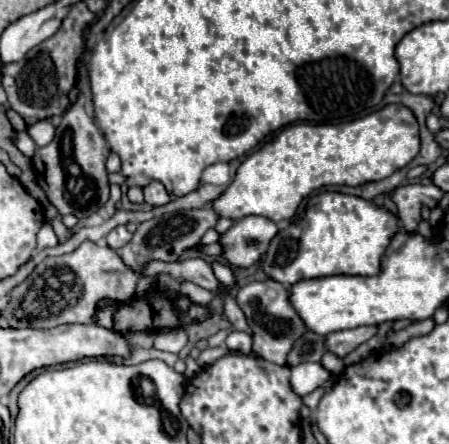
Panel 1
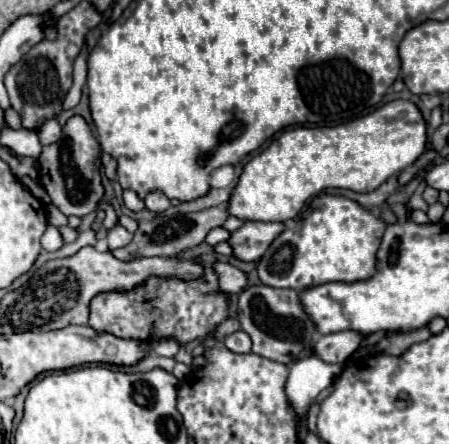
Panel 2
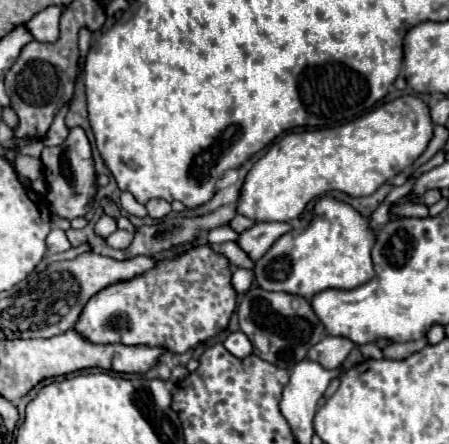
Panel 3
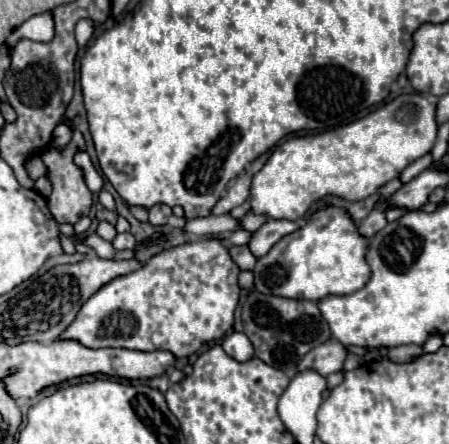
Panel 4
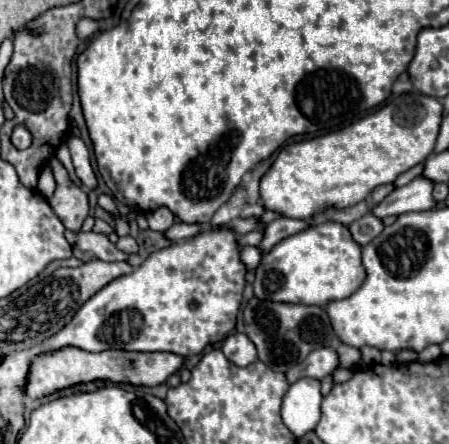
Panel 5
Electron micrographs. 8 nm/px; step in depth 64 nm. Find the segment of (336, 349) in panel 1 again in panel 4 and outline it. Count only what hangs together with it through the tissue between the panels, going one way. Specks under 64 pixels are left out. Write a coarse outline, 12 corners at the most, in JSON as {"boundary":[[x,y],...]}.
{"boundary":[[338,340],[312,348],[298,370],[340,372],[348,350]]}

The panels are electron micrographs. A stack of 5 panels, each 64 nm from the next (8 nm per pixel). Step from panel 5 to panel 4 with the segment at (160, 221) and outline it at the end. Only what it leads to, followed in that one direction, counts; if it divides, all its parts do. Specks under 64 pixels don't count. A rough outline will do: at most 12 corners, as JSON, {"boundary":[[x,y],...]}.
{"boundary":[[166,204],[148,208],[154,226],[166,224],[172,208]]}

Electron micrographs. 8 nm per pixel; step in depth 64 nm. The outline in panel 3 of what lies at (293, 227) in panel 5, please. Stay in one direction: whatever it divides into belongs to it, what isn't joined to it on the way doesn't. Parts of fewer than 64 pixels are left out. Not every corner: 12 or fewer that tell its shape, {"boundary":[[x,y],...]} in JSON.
{"boundary":[[256,222],[236,244],[256,262],[288,230],[288,222]]}

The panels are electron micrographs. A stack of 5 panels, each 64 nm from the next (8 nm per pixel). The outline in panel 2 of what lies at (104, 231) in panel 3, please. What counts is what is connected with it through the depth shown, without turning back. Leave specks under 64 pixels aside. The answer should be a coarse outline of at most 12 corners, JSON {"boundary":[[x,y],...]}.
{"boundary":[[108,200],[100,204],[104,210],[104,228],[106,230],[116,226],[116,212]]}

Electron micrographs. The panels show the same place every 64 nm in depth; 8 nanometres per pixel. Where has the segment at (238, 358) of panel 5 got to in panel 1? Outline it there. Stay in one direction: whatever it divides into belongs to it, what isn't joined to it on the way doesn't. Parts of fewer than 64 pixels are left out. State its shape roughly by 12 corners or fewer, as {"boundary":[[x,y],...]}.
{"boundary":[[234,330],[226,338],[230,350],[248,354],[252,336]]}

